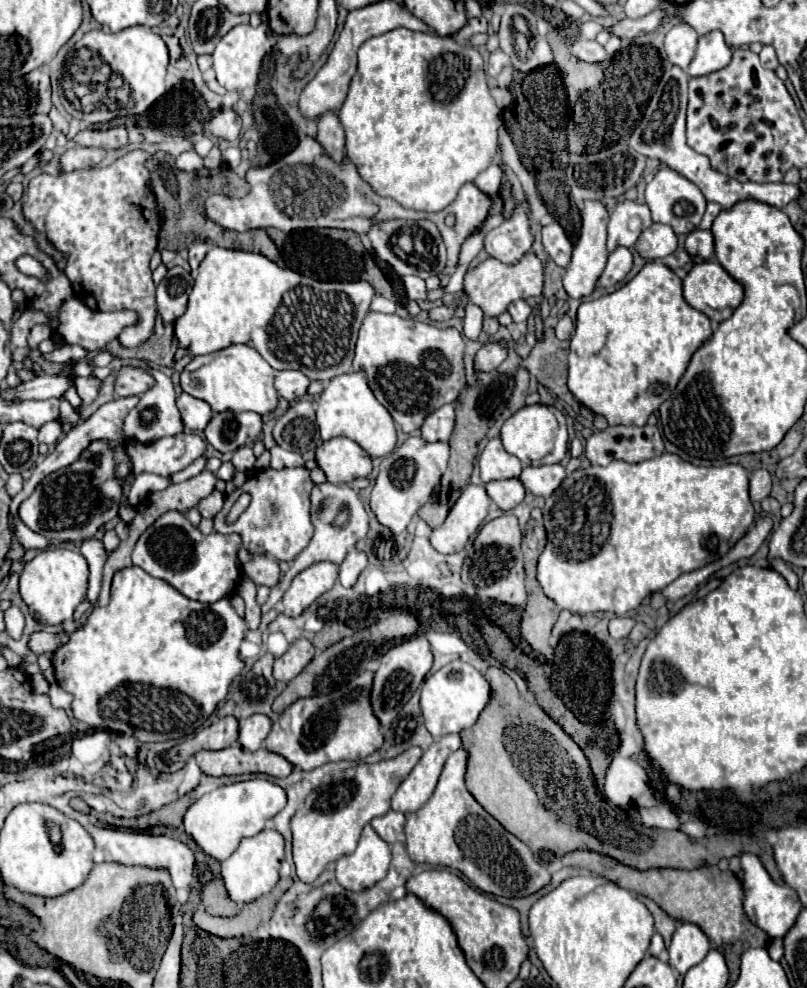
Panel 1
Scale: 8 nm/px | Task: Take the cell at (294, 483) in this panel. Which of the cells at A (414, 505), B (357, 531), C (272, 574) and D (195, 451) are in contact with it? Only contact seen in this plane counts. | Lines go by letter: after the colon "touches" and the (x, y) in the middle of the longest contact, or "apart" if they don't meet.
A: apart
B: touches (311, 525)
C: touches (260, 553)
D: apart

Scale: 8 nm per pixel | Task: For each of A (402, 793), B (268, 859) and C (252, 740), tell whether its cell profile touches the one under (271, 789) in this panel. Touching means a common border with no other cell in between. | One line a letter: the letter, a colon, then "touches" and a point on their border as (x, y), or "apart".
A: apart
B: touches (238, 845)
C: apart

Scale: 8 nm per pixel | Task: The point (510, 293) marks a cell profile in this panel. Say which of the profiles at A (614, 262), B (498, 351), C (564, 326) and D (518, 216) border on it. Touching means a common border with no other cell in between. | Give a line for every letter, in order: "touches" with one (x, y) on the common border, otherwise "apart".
A: apart
B: apart
C: apart
D: touches (508, 263)

